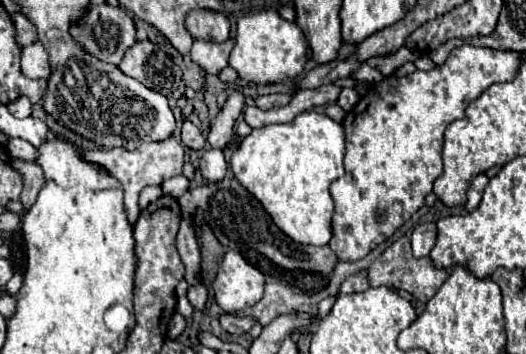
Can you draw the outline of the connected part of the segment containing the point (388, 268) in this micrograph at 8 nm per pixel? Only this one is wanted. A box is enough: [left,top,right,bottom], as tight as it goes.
[368,236,448,302]

